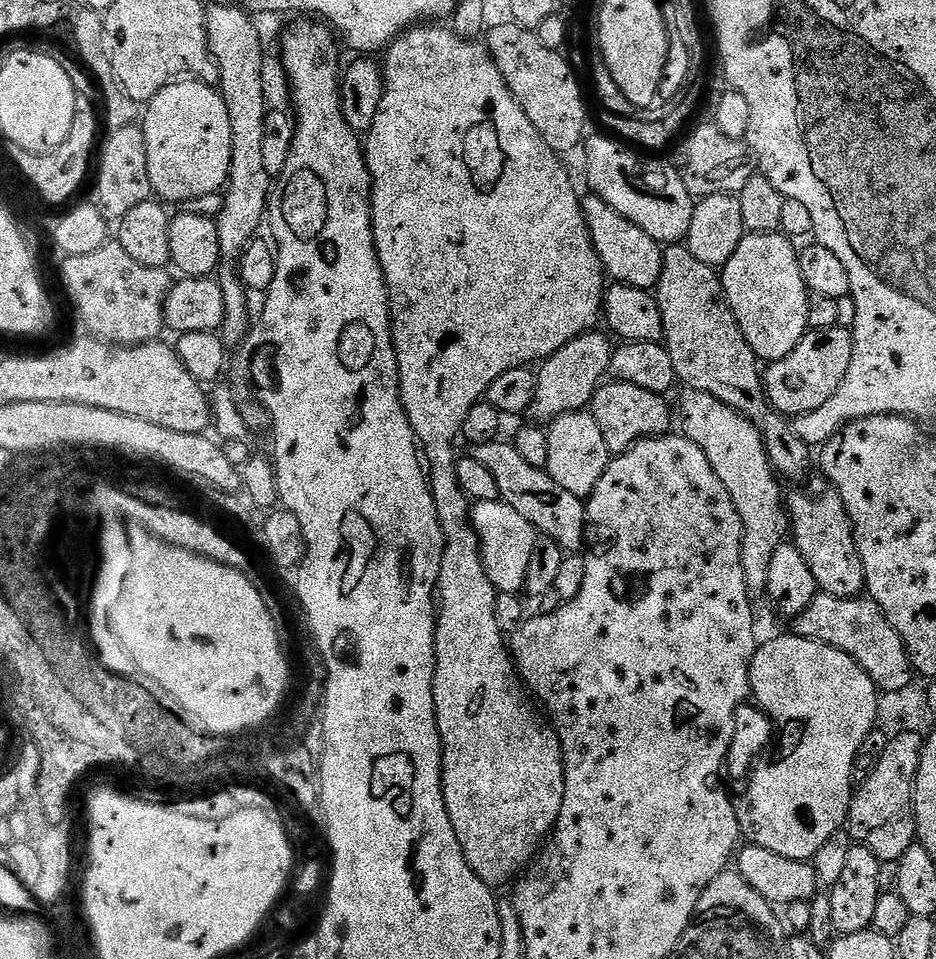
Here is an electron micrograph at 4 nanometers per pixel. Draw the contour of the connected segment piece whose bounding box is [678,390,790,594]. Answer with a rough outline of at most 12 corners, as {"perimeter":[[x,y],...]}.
{"perimeter":[[691,390],[682,434],[742,518],[749,593],[789,535],[781,481],[747,416]]}

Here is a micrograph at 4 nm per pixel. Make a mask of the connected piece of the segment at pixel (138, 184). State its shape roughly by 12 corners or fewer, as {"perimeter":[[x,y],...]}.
{"perimeter":[[143,127],[107,134],[94,200],[108,221],[153,199]]}

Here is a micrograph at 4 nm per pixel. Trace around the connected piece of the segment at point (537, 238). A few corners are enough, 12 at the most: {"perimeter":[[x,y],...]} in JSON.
{"perimeter":[[483,43],[386,49],[366,134],[444,531],[442,786],[493,890],[564,801],[456,473],[601,323],[581,197]]}

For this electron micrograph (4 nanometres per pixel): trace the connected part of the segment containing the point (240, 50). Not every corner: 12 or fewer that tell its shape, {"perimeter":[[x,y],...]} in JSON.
{"perimeter":[[235,3],[207,9],[230,114],[230,174],[215,217],[222,336],[243,345],[238,265],[274,191],[262,155],[264,44]]}

